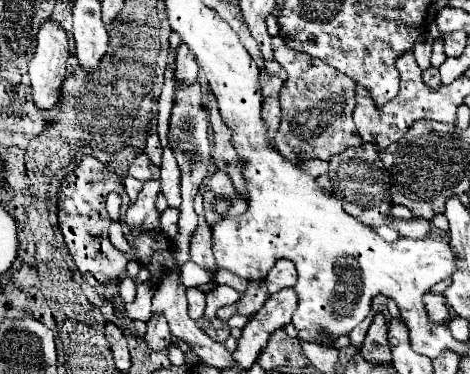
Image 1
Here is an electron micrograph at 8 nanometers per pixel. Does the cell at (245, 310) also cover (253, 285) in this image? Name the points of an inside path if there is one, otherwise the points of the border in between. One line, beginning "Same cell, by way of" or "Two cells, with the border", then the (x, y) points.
Same cell, by way of (248, 298)

